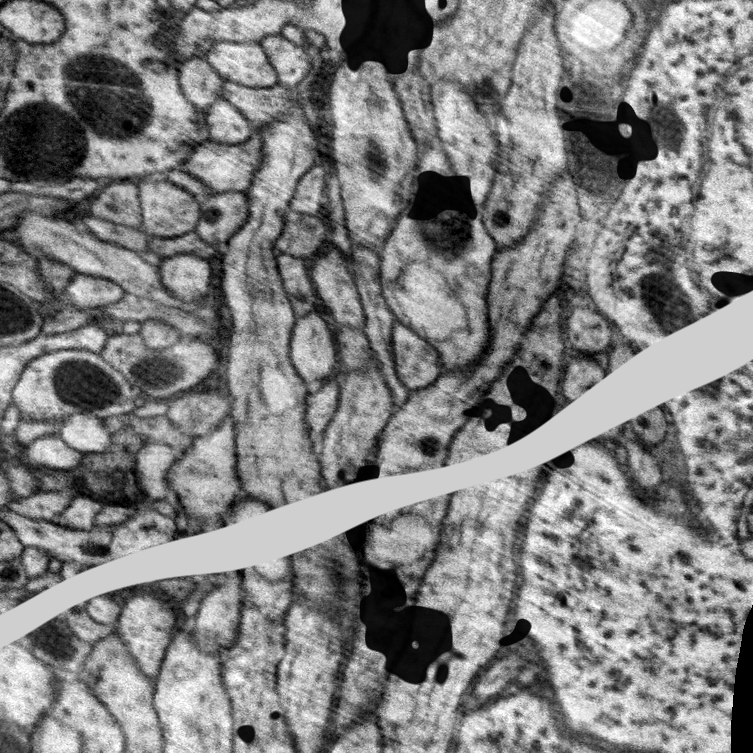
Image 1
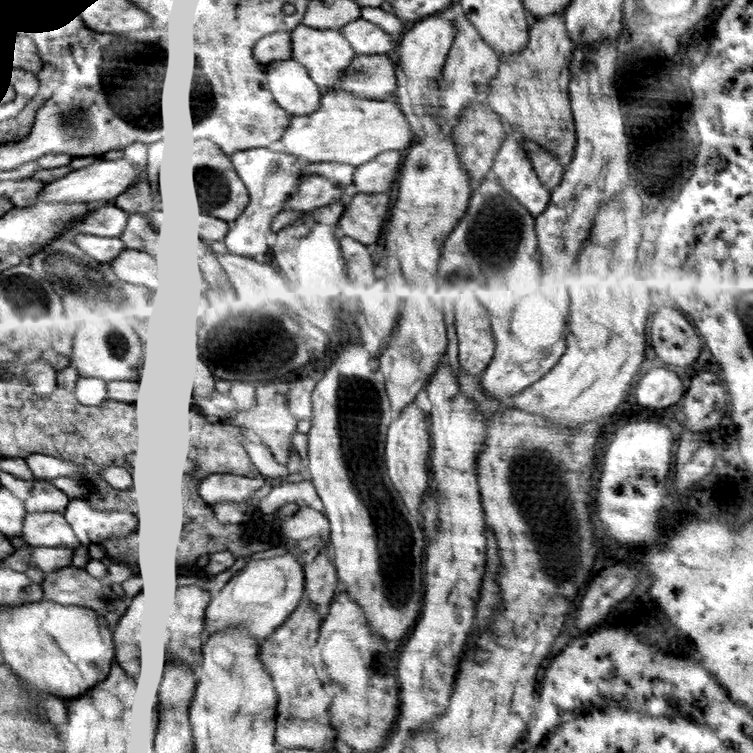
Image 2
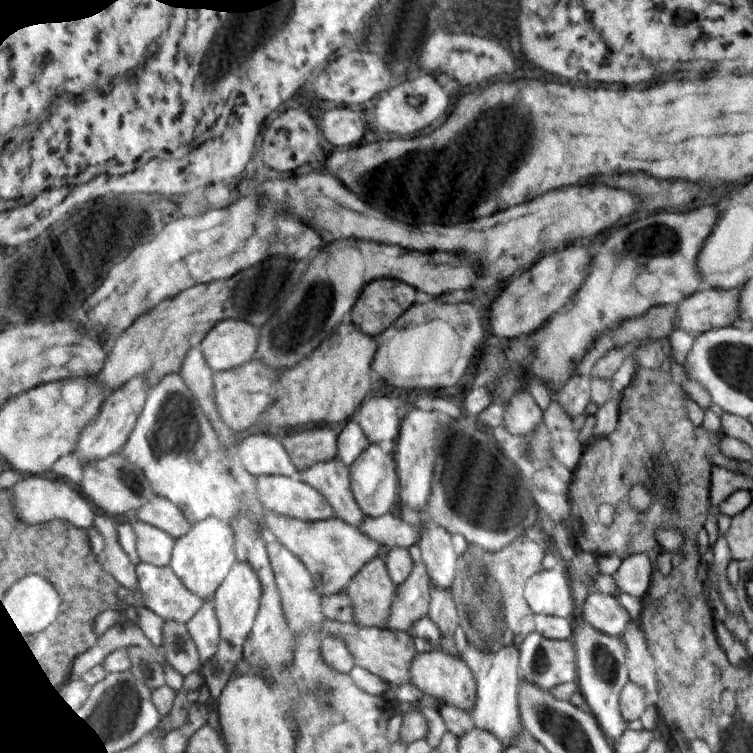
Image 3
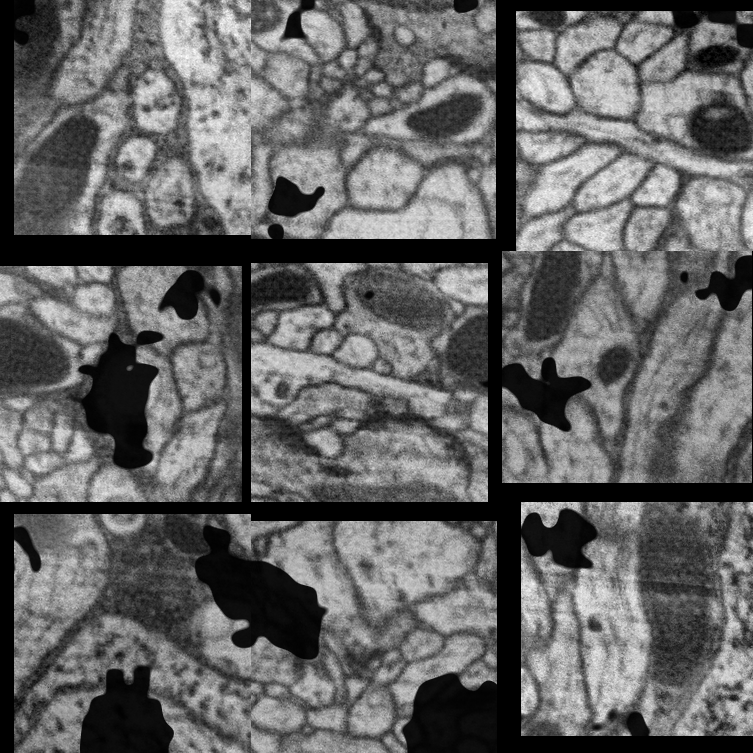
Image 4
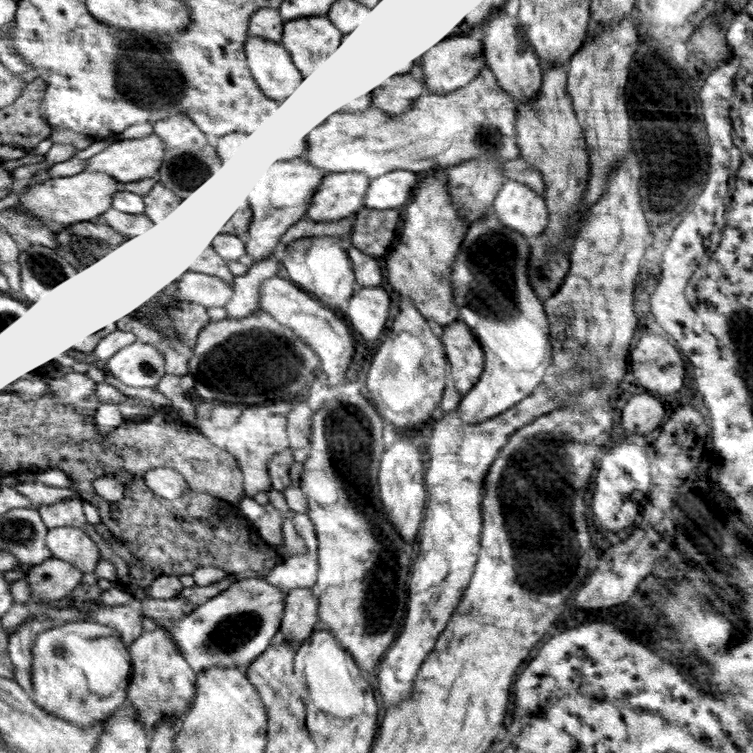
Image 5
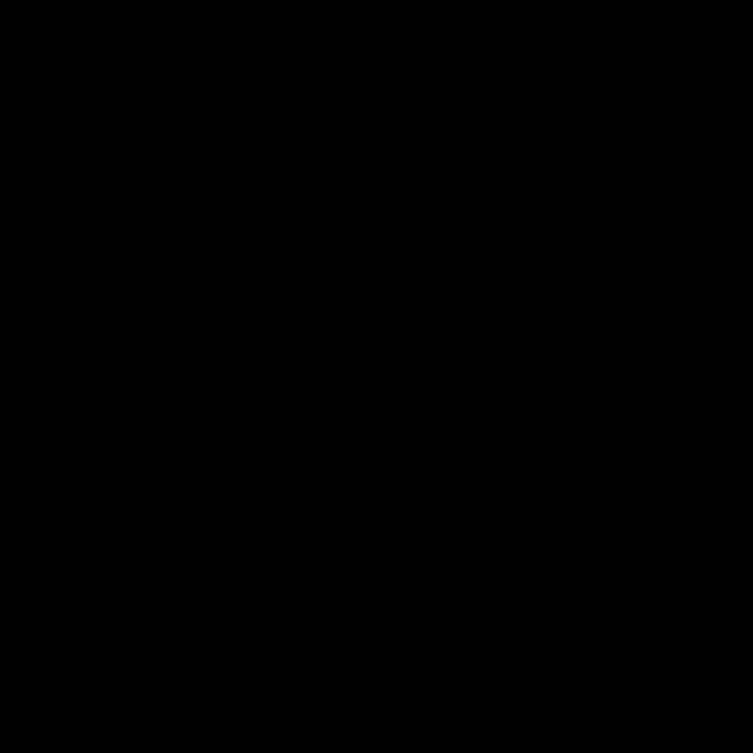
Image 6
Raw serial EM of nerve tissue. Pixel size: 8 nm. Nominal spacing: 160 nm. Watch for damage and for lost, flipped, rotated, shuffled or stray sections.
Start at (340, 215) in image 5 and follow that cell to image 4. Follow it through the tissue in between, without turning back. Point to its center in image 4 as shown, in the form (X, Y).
(618, 180)

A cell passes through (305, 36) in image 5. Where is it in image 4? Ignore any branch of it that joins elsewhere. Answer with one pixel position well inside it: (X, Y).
(607, 85)

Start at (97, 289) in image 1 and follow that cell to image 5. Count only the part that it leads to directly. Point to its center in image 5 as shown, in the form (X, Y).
(193, 287)

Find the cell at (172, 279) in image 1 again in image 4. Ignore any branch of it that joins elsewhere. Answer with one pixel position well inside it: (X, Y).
(556, 184)

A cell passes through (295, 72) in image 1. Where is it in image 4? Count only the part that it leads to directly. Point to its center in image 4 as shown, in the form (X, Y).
(639, 40)

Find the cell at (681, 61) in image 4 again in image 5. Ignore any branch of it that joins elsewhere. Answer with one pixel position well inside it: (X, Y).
(393, 93)

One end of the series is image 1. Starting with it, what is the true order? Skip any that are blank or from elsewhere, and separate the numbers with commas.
1, 2, 5, 3, 4

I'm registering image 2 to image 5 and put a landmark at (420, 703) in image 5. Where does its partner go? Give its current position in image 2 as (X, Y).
(451, 700)

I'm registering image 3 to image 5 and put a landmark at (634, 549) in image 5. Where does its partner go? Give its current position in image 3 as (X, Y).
(452, 64)

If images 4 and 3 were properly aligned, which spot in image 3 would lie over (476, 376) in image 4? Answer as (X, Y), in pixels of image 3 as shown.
(506, 483)

